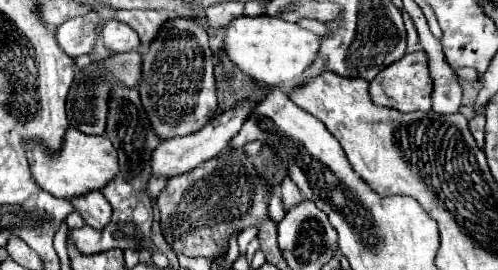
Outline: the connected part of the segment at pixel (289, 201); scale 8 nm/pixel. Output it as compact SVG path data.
M287 178L281 184L281 192L283 192L283 202L285 202L285 210L289 210L293 204L299 204L303 200L303 194L299 188L295 188L295 184Z

